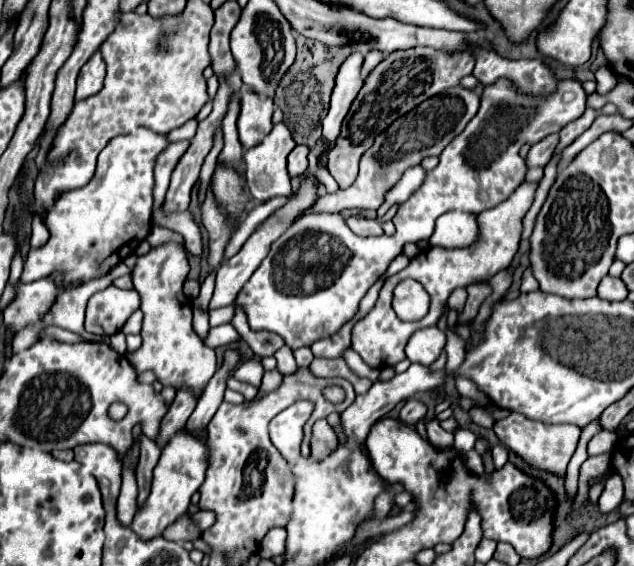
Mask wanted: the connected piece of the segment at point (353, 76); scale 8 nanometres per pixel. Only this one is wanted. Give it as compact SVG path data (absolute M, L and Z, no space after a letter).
M352 51L346 61L340 65L338 75L336 75L336 85L332 91L332 99L330 99L330 109L328 115L322 121L322 135L334 145L336 135L340 133L340 123L344 119L344 115L348 113L348 107L352 105L352 99L358 95L360 87L362 87L362 75L360 75L360 67L364 63L364 55L358 51Z

